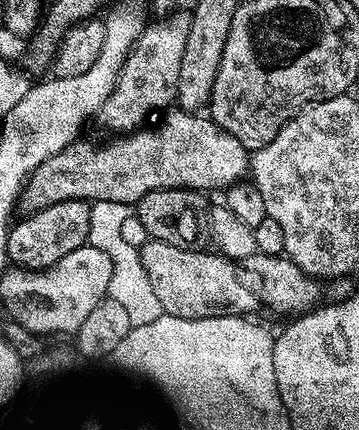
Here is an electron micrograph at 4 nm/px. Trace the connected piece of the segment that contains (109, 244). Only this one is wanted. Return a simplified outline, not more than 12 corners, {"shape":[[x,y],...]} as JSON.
{"shape":[[106,199],[91,205],[88,244],[114,266],[108,296],[133,327],[165,313],[141,251],[120,233],[134,212]]}

